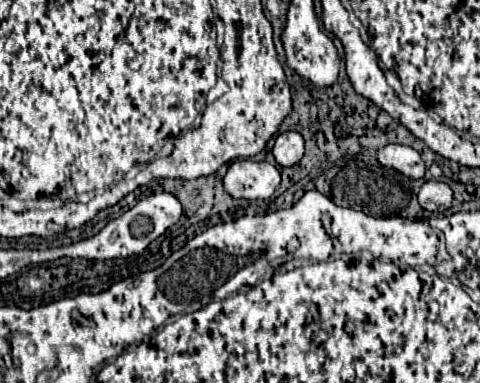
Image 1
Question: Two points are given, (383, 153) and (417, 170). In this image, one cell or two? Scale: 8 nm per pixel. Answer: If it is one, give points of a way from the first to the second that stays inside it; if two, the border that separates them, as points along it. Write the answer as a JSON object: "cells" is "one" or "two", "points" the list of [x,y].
{"cells":"one","points":[[415,171]]}

